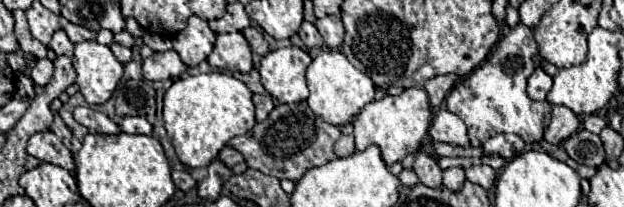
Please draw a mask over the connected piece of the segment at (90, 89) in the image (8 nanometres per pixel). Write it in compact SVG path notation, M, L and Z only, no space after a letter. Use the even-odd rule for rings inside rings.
M97 41L75 43L73 67L77 71L75 83L89 105L103 105L123 77L123 65L107 45Z

